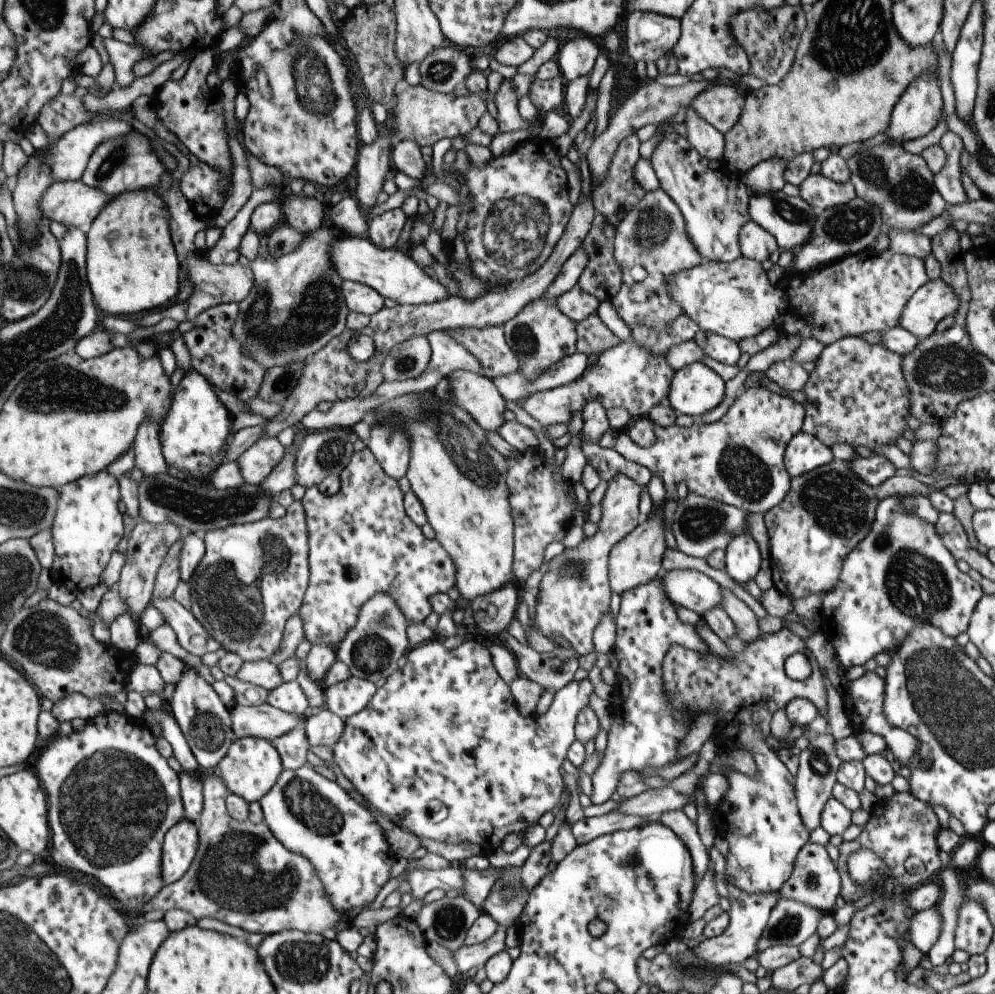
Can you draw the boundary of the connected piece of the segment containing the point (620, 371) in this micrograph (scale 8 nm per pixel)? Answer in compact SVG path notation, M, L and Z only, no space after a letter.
M632 340L620 341L614 347L604 350L597 357L595 364L585 367L575 380L533 393L519 405L533 420L537 420L541 427L565 425L571 419L571 414L581 412L584 404L590 400L596 400L604 409L624 408L633 419L638 419L647 417L651 408L665 400L672 374L672 368L664 361L664 354L655 358Z

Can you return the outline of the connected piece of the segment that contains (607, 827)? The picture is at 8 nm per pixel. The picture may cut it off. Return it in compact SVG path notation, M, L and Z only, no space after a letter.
M610 811L604 815L583 817L570 826L576 845L589 842L595 837L621 829L630 829L649 818L629 816Z

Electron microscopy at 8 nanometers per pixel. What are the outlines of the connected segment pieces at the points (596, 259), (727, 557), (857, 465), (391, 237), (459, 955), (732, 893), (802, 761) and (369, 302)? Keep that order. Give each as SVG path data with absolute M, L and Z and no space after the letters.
M595 213L589 230L580 244L580 250L586 254L586 261L577 279L576 285L587 294L594 296L598 302L611 300L622 286L622 274L613 258L614 226L609 224L603 215Z
M748 531L732 536L724 548L725 571L736 583L753 579L761 561L757 543Z
M872 454L867 458L855 456L847 464L864 483L874 488L892 477L896 470L889 459L876 454Z
M399 207L385 211L367 222L368 231L365 237L375 246L384 249L391 248L395 245L406 218Z
M495 931L487 940L476 945L462 945L452 952L459 973L465 976L470 968L479 968L488 958L505 950L505 931Z
M725 883L729 892L729 899L727 900L731 906L728 925L716 937L708 939L701 937L694 947L689 946L688 948L696 959L702 961L703 964L708 964L709 967L740 964L743 960L747 960L747 958L753 956L756 952L755 943L767 922L768 912L771 912L771 907L780 898L779 894L775 893L766 893L765 895L761 895L760 893L757 895L755 893L744 893L735 888L734 885Z
M830 732L817 735L808 741L804 750L800 750L798 767L794 778L796 807L807 832L820 826L820 812L825 801L832 796L832 786L836 783L836 772L841 764L835 752L834 740Z
M345 280L340 287L344 304L349 311L363 313L370 317L383 307L383 297L370 286Z

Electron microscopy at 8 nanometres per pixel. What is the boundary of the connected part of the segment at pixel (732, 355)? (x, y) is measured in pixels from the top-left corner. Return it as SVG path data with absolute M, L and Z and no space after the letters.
M698 329L692 339L704 352L705 356L709 356L709 358L727 366L734 366L741 354L735 341L712 332Z

